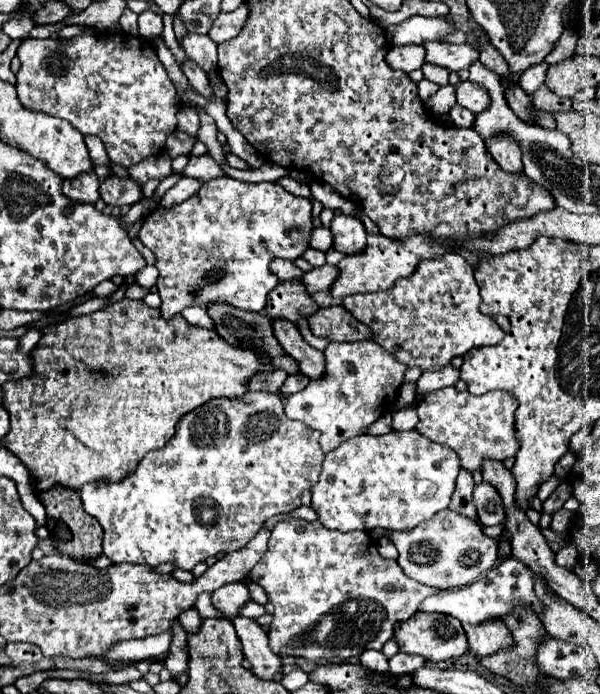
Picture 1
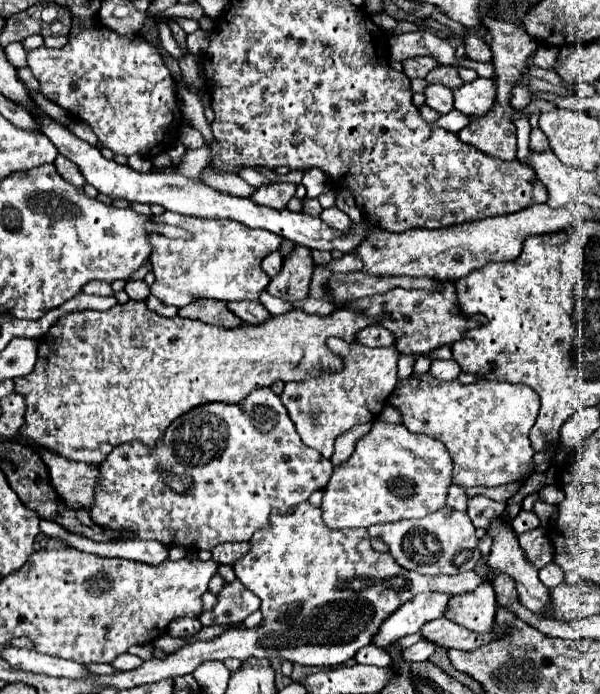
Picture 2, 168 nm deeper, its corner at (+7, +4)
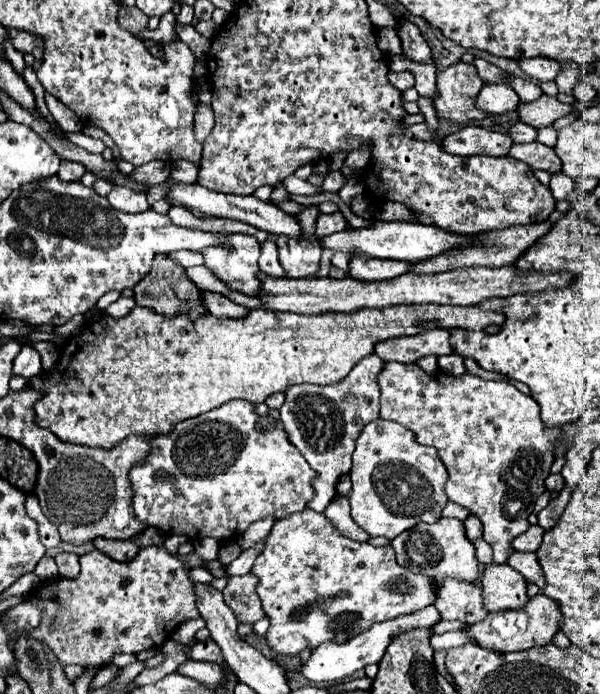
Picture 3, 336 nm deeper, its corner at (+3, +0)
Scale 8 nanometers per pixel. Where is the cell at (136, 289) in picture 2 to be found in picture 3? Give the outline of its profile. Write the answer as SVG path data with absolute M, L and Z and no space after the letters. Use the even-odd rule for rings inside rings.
M158 254L154 258L154 264L150 268L150 272L140 280L138 288L134 288L134 300L138 306L148 306L148 308L154 308L162 314L178 314L178 312L188 312L190 316L202 316L206 314L206 310L202 308L200 304L200 290L196 288L196 284L186 276L186 272L182 270L184 266L174 262L174 260L168 260L164 254Z

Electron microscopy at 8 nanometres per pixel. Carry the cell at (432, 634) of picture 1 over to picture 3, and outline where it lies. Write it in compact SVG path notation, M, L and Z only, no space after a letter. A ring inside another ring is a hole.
M536 594L534 598L528 600L528 604L524 608L520 608L516 612L504 610L504 612L496 612L496 614L486 614L486 620L480 620L478 624L468 626L466 632L482 648L490 648L494 652L518 652L518 650L528 650L534 646L550 644L552 636L560 630L558 620L560 620L560 612L558 612L556 604L550 598Z

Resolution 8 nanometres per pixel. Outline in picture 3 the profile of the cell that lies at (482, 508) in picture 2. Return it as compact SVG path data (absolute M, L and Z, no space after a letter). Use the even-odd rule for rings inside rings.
M468 516L464 520L464 528L466 528L466 538L472 542L482 536L482 522L476 516Z

